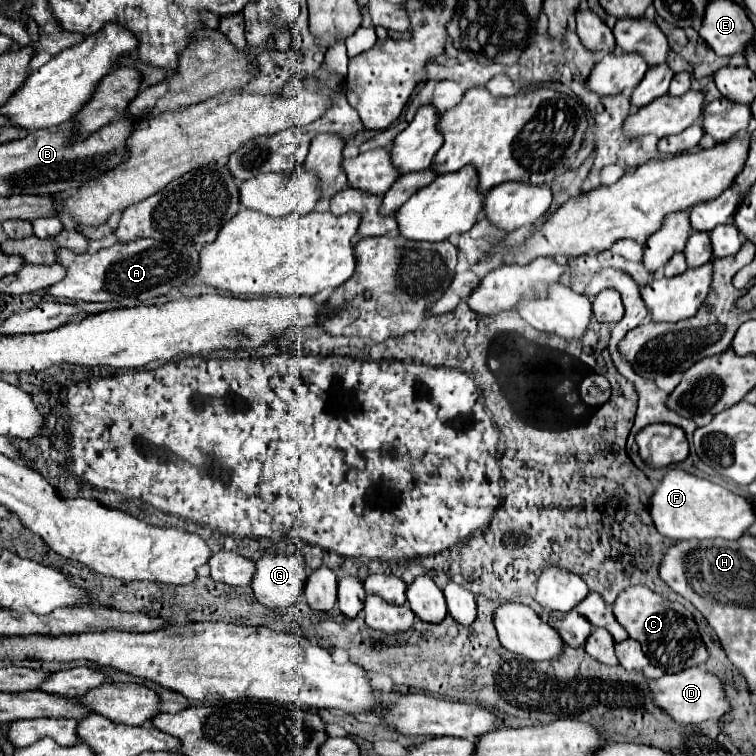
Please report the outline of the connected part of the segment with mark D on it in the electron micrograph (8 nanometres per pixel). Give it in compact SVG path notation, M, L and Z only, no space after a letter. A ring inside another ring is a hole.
M690 667L674 675L664 675L660 679L654 679L650 681L650 689L656 705L680 723L698 725L708 719L718 721L726 715L726 711L730 711L726 693L722 693L722 681L718 681L718 677L714 677L712 673L706 673L702 667Z

